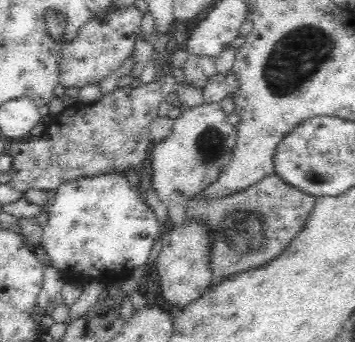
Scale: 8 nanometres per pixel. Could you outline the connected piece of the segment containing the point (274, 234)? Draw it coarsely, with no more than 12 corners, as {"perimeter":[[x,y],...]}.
{"perimeter":[[276,174],[200,194],[207,290],[260,269],[294,239],[315,197]]}

